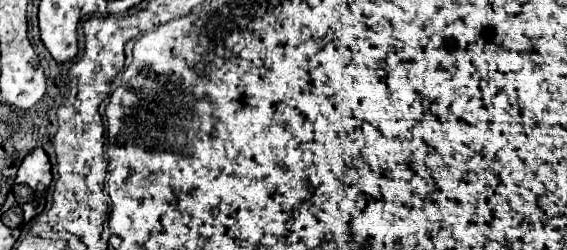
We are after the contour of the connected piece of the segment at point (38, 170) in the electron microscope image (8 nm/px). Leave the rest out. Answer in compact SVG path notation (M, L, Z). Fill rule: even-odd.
M35 148L31 154L25 156L25 160L19 166L17 184L27 184L29 188L37 188L37 184L51 184L51 162L43 148Z

